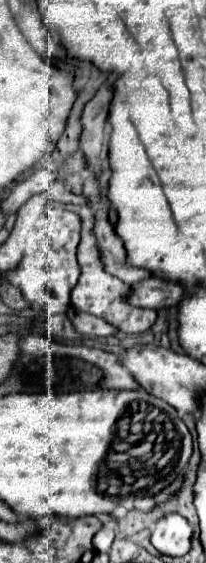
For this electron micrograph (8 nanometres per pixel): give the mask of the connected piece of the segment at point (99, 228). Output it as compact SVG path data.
M98 201L96 205L96 211L94 211L94 217L96 217L96 223L94 223L94 235L96 235L96 241L98 241L98 249L102 251L100 253L100 259L102 263L106 265L104 269L122 279L126 285L132 285L136 281L142 281L146 277L150 277L148 271L142 271L142 269L134 269L134 267L128 267L124 257L126 257L126 251L122 247L122 241L114 235L114 227L110 225L108 221L108 211L110 211L110 205L106 201Z

